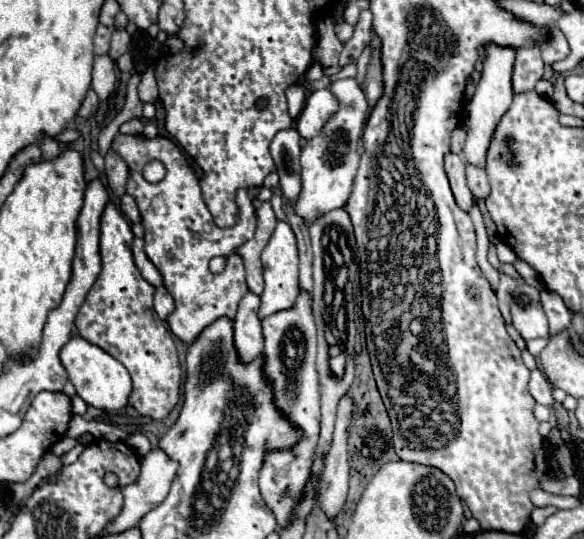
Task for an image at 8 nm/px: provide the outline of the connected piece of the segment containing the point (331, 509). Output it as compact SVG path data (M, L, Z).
M346 395L338 403L338 419L334 429L334 441L332 449L326 457L326 467L320 481L318 491L318 507L326 513L326 517L336 519L338 513L342 513L346 493L348 493L348 445L346 445L346 431L348 421L352 415L352 399Z

